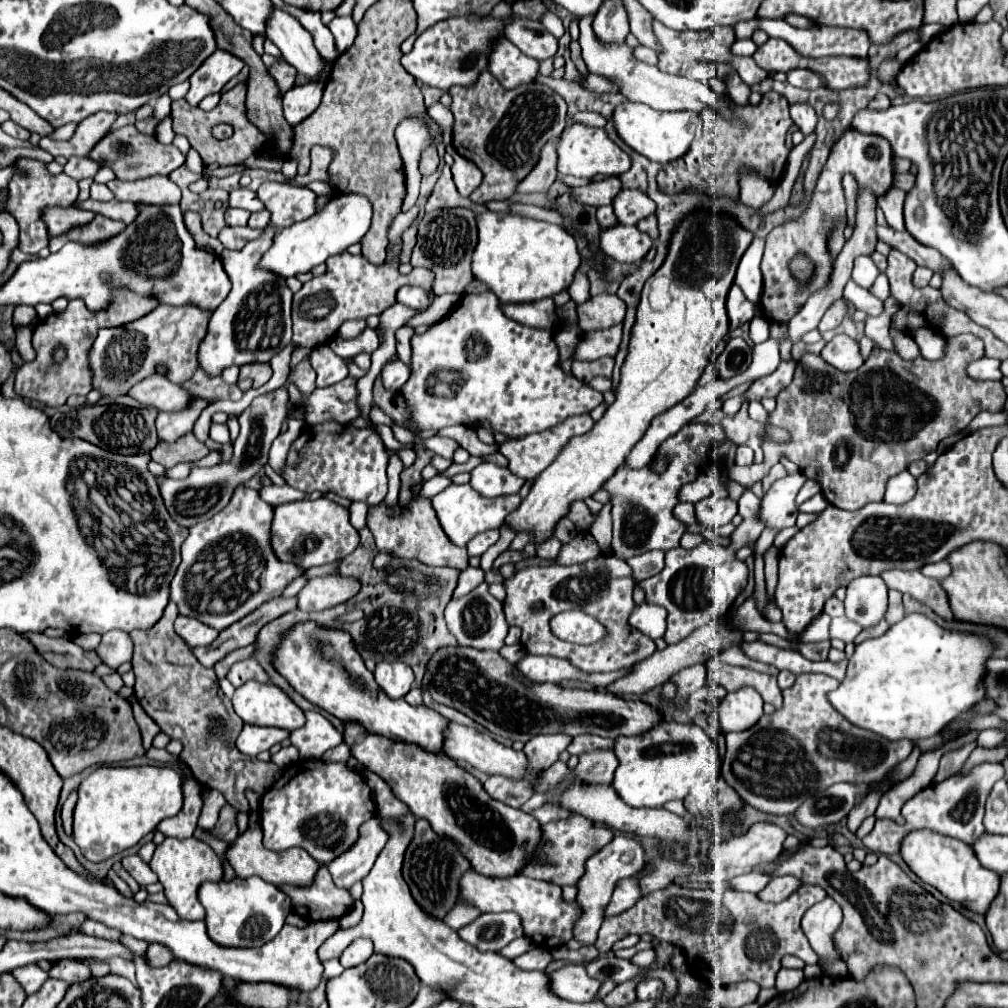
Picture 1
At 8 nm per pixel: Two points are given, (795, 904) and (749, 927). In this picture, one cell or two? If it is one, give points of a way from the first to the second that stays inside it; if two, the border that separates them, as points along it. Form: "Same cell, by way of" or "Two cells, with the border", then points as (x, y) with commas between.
Same cell, by way of (772, 912)

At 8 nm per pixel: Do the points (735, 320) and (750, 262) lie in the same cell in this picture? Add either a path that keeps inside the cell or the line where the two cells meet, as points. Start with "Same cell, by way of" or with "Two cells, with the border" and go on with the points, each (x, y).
Two cells, with the border (733, 285), (737, 285), (739, 290), (742, 290), (748, 301), (756, 304)

